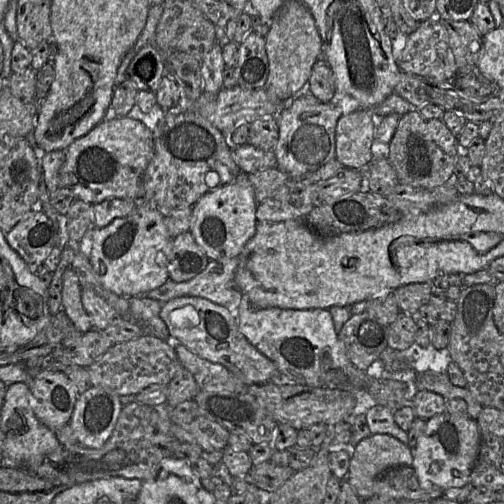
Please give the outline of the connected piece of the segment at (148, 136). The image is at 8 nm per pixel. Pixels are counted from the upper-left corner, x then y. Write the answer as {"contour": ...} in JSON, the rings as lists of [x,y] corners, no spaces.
{"contour":[[[106,116],[90,132],[76,139],[66,150],[66,159],[59,171],[60,187],[68,188],[76,200],[91,205],[108,199],[125,198],[136,202],[143,200],[143,175],[154,155],[152,131],[142,122],[126,116]]]}

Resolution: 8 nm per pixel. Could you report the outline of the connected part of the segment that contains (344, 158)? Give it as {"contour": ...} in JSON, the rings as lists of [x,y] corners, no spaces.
{"contour":[[[361,109],[342,116],[335,133],[335,156],[344,167],[365,169],[373,160],[375,118],[371,110]]]}

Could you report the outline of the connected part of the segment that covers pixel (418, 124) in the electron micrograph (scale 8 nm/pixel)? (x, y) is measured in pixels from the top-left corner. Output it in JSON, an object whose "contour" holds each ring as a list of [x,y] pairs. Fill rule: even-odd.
{"contour":[[[414,107],[401,116],[397,129],[388,146],[388,159],[396,171],[399,183],[420,188],[434,188],[449,181],[459,154],[458,138],[450,132],[442,119],[425,118]]]}

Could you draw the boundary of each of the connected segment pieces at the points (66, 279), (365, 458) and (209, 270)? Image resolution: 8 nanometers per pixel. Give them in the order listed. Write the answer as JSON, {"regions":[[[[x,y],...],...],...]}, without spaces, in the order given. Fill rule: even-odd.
{"regions":[[[[71,266],[65,269],[62,276],[62,308],[81,335],[93,329],[91,320],[82,305],[78,276]]],[[[372,434],[357,444],[346,479],[361,500],[368,499],[380,475],[393,467],[412,466],[412,462],[413,452],[400,440],[387,434]]],[[[233,257],[226,262],[209,260],[207,267],[191,280],[175,282],[168,279],[160,287],[137,296],[152,298],[162,304],[182,296],[201,297],[232,308],[237,319],[237,301],[243,296],[235,284],[238,264],[238,257]]]]}

